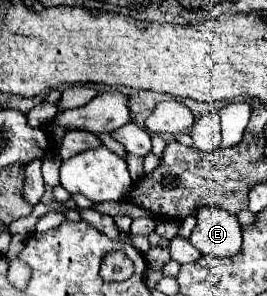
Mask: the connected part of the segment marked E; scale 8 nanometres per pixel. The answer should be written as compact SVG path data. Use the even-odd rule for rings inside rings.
M199 207L197 225L189 241L203 255L237 255L237 251L241 251L241 225L237 221L237 215L227 213L219 207Z

